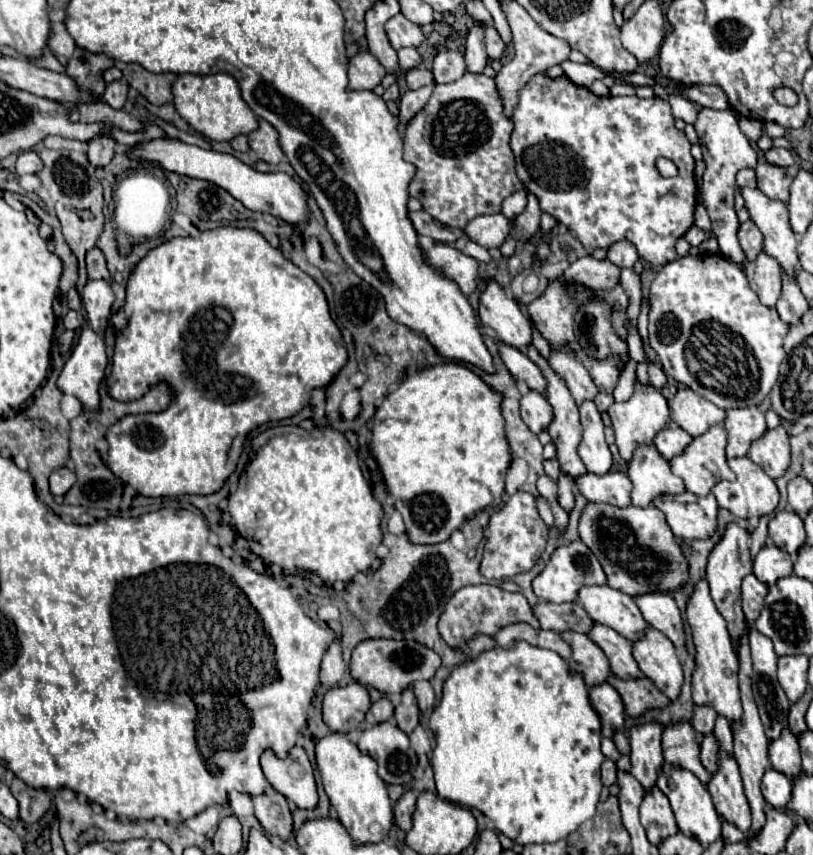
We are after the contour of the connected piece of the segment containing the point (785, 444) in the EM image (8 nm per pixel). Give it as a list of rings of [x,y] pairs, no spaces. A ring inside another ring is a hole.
[[[783,426],[775,430],[767,430],[763,438],[751,444],[747,454],[755,464],[759,464],[769,478],[781,478],[789,468],[789,436]]]

